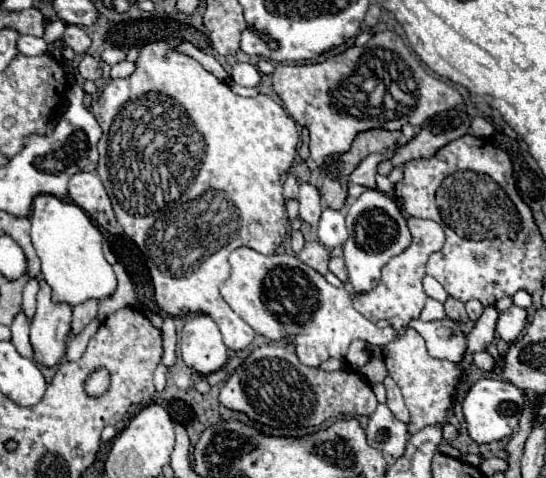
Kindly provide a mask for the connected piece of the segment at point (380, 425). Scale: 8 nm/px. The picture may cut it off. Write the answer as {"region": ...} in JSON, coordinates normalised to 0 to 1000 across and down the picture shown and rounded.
{"region":[[[694,845],[687,866],[676,874],[668,908],[676,933],[694,941],[698,950],[723,962],[742,950],[742,933],[749,925],[745,887],[727,879],[705,845]]]}

